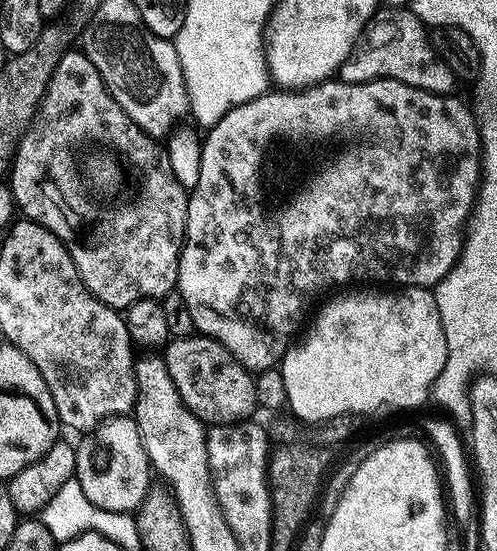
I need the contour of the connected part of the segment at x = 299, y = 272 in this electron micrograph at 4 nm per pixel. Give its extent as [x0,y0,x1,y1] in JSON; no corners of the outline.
[177,79,481,373]

